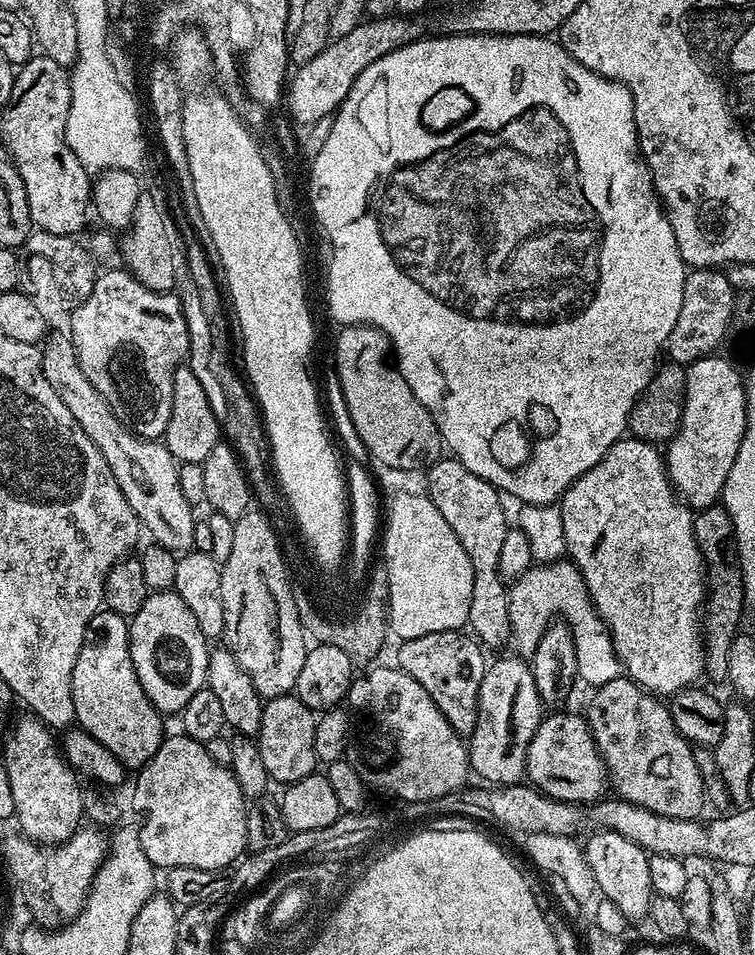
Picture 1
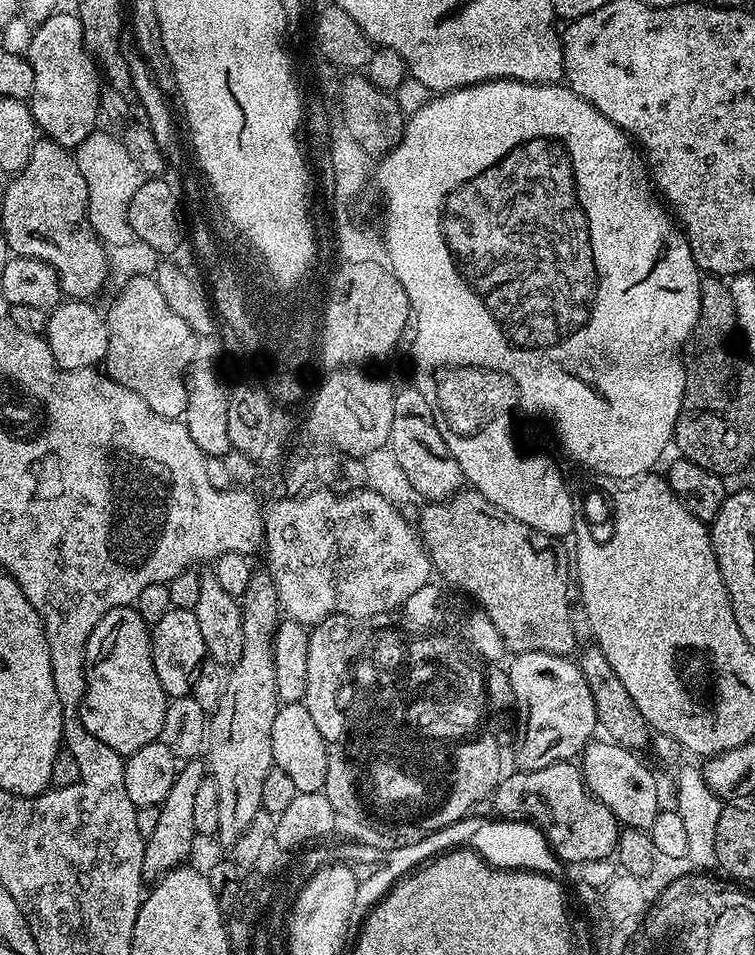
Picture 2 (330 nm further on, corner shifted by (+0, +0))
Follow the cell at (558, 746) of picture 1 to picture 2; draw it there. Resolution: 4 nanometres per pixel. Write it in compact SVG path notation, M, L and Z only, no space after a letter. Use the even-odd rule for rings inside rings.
M596 738L582 753L582 771L592 794L614 813L623 827L648 830L662 811L660 788L656 785L655 774L636 756L639 755L635 751L623 748L621 744Z

